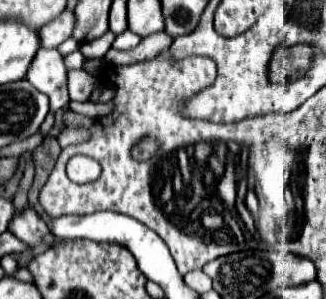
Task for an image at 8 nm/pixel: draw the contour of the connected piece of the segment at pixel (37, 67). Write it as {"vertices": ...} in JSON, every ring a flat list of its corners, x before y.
{"vertices":[[38,49,38,57,34,57,26,79,44,95,50,97,50,109,58,111,62,109,68,99,68,87,66,87,66,75,68,69,64,65,62,55,58,49]]}

